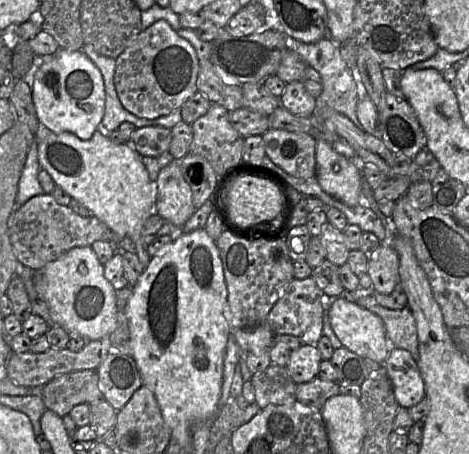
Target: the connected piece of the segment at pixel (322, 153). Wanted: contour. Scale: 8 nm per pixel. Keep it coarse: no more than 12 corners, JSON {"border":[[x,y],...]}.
{"border":[[316,143],[316,178],[344,204],[366,204],[359,162]]}

